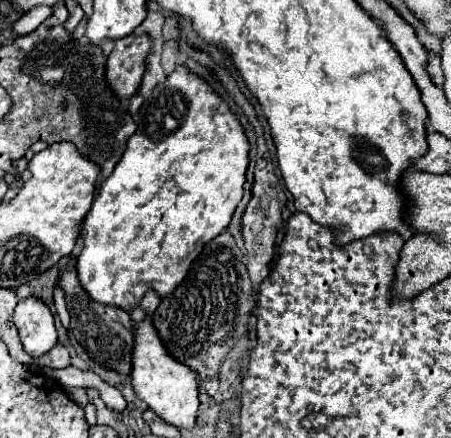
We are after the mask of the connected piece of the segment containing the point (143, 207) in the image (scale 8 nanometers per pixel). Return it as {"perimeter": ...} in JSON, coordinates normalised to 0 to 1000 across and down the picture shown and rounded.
{"perimeter":[[[404,153],[341,199],[297,272],[306,285],[302,304],[288,313],[262,381],[226,413],[177,514],[186,568],[169,591],[173,637],[200,664],[200,678],[235,696],[271,701],[284,715],[310,696],[328,664],[346,664],[355,678],[377,674],[404,646],[412,619],[421,619],[421,605],[448,578],[448,564],[506,518],[537,454],[554,368],[550,317],[519,258],[452,180],[421,171]]]}

